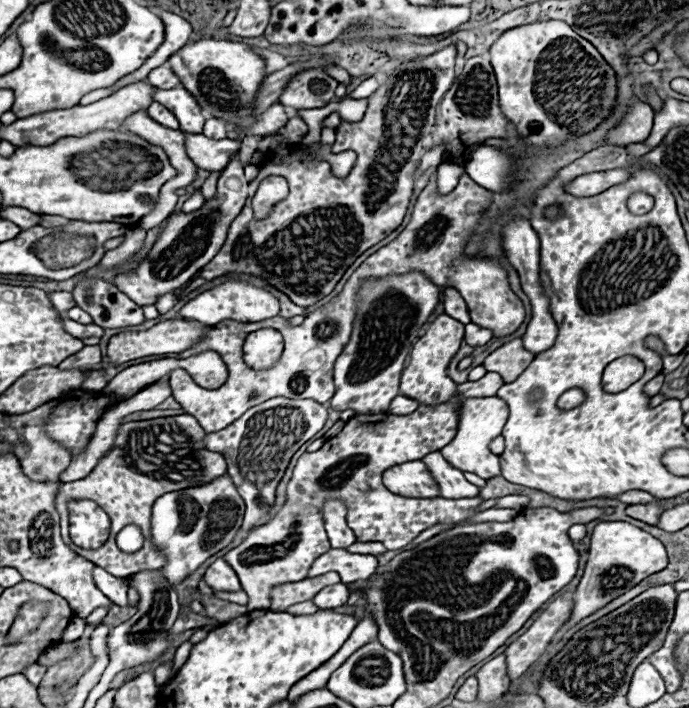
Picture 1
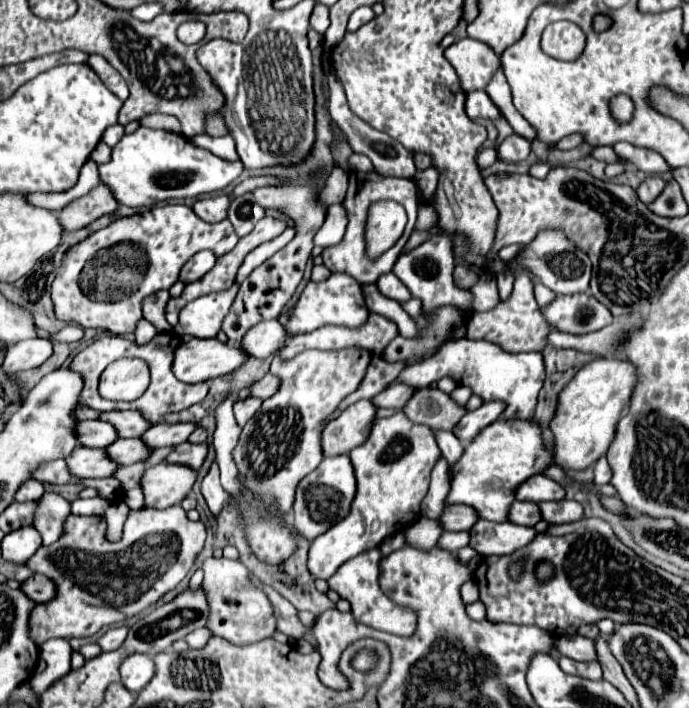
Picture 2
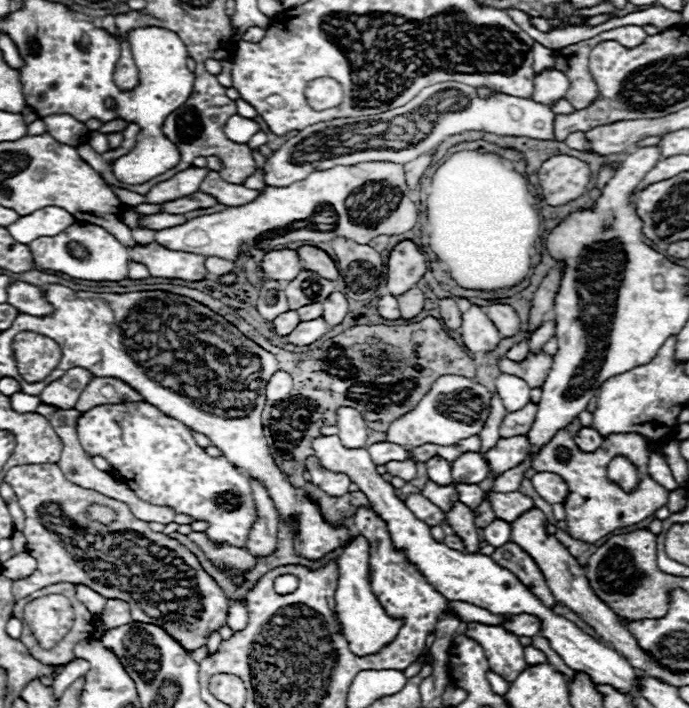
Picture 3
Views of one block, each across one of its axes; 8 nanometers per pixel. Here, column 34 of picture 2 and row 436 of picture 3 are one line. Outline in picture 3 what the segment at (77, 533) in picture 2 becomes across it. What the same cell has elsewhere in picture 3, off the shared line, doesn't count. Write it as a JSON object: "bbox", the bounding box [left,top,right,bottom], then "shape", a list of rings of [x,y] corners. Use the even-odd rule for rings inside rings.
{"bbox":[532,430,668,542],"shape":[[[558,430],[552,440],[536,454],[532,460],[534,472],[554,472],[564,478],[568,486],[568,496],[564,500],[566,510],[566,532],[580,542],[596,542],[610,534],[616,528],[626,528],[636,522],[642,522],[650,514],[654,514],[658,508],[662,508],[668,502],[668,490],[656,484],[648,472],[648,446],[646,440],[632,432],[632,434],[610,434],[604,438],[602,446],[594,452],[582,452],[572,434],[566,430]],[[616,456],[626,456],[636,468],[640,484],[634,492],[624,492],[618,484],[608,480],[608,462]]]}

